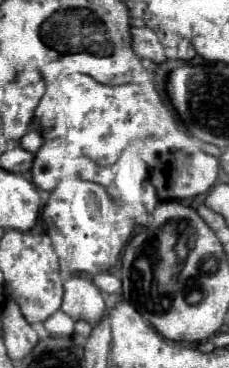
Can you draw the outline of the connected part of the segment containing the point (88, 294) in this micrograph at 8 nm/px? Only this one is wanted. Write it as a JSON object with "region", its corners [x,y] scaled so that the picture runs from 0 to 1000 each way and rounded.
{"region":[[[310,747],[275,764],[275,829],[266,840],[328,867],[432,872],[459,851],[450,796],[406,774],[380,747]]]}

